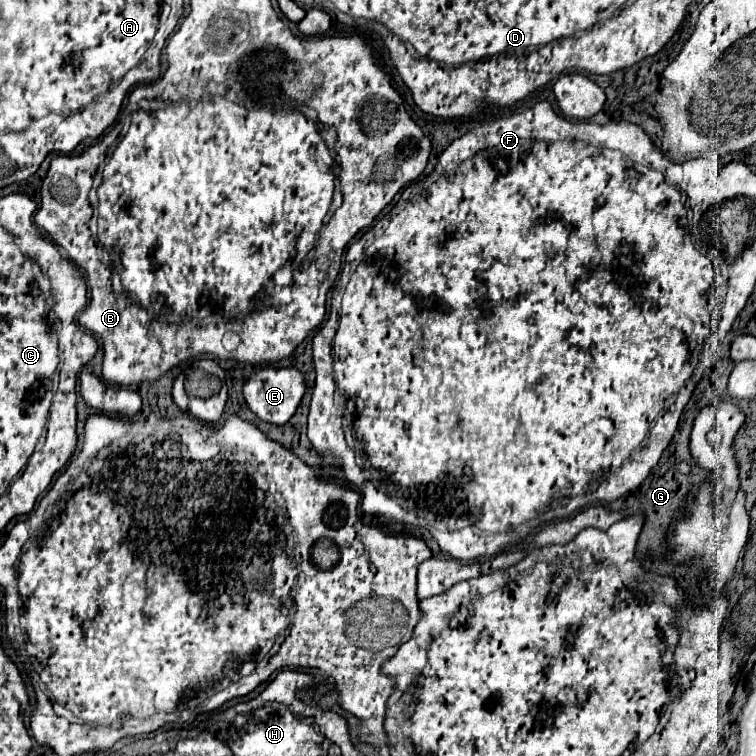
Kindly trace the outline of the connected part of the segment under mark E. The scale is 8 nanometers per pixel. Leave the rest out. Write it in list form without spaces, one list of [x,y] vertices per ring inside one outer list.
[[[264,367],[258,373],[252,373],[250,377],[246,377],[244,387],[242,387],[242,395],[244,395],[244,401],[250,407],[250,411],[258,419],[272,423],[272,425],[288,423],[288,419],[296,413],[296,407],[298,407],[304,391],[306,391],[306,379],[296,367],[282,367],[282,369]]]

